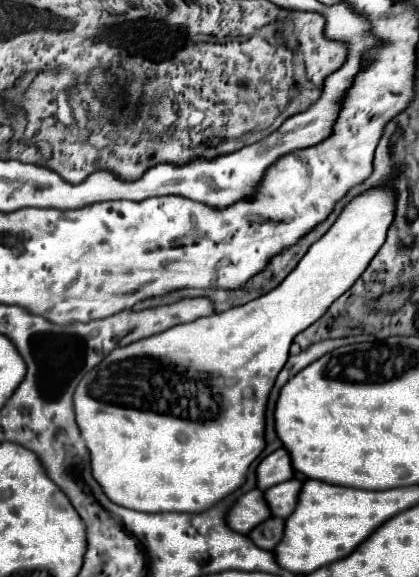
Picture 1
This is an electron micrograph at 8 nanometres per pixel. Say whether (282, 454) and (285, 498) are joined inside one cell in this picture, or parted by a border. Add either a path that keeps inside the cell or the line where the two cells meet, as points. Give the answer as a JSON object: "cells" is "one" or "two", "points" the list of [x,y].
{"cells":"two","points":[[263,492],[266,491],[266,489],[272,488],[274,485],[279,485],[280,483],[284,483],[284,481],[289,481],[293,478]]}

